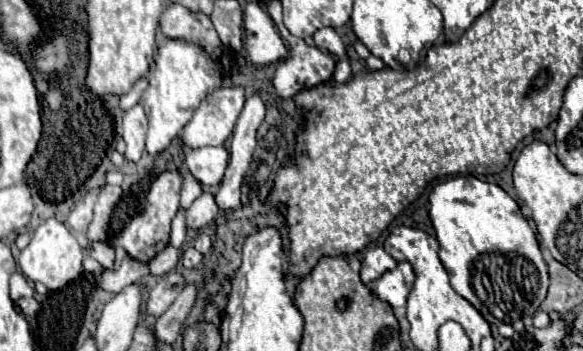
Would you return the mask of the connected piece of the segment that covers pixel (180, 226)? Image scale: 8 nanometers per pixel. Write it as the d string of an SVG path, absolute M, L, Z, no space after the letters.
M179 209L171 223L169 244L179 249L182 247L187 235L185 209Z

